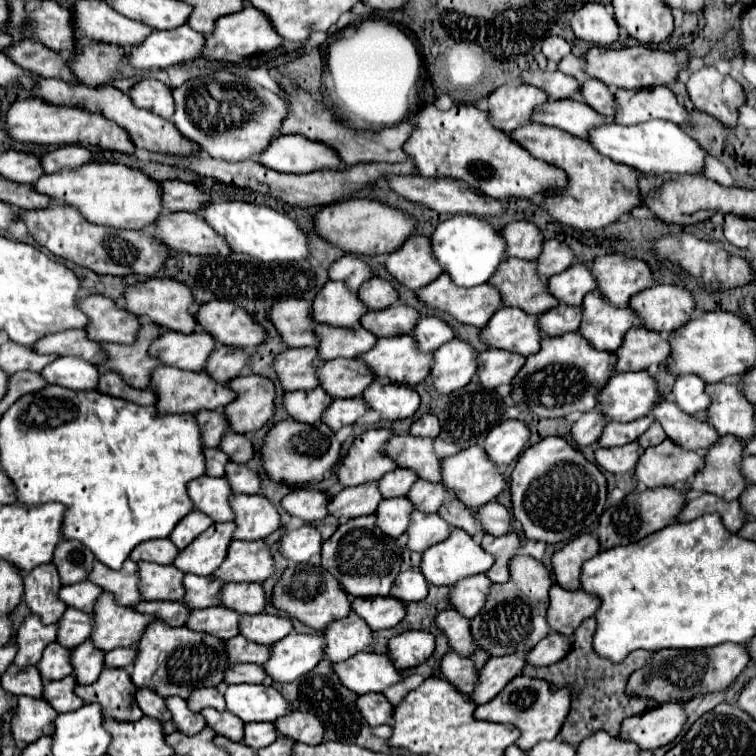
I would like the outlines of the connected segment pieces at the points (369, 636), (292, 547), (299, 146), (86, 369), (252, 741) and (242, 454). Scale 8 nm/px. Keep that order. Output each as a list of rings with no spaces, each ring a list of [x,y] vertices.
[[[351,612],[343,620],[335,620],[335,624],[325,630],[325,636],[327,658],[333,662],[343,662],[359,652],[373,650],[375,644],[375,632],[355,612]]]
[[[311,524],[287,530],[281,538],[283,556],[293,562],[307,562],[311,556],[321,554],[321,544],[323,544],[321,534]]]
[[[301,134],[275,136],[269,146],[257,154],[257,162],[277,172],[313,172],[319,168],[343,168],[339,156],[323,142],[309,140]]]
[[[63,356],[43,368],[41,376],[49,384],[71,390],[95,390],[99,384],[99,368],[77,356]]]
[[[253,722],[253,724],[245,724],[245,738],[243,742],[255,750],[265,748],[267,744],[273,744],[277,740],[279,732],[275,728],[275,724],[267,724],[267,722]]]
[[[227,432],[227,440],[223,440],[223,444],[219,446],[225,454],[229,454],[229,458],[233,462],[249,462],[255,454],[253,450],[253,442],[245,436],[245,434],[237,434],[237,432]]]

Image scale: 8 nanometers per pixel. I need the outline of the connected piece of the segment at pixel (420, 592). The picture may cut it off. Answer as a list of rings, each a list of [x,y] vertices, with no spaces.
[[[419,570],[399,572],[399,576],[391,588],[391,596],[399,598],[399,600],[403,598],[405,602],[423,600],[427,596],[427,580],[423,578],[423,574]]]

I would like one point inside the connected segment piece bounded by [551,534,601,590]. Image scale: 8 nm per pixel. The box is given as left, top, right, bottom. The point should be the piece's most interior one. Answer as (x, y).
(567, 562)

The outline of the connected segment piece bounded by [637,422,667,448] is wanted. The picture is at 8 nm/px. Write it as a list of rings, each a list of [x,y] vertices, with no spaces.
[[[653,422],[651,428],[649,428],[645,434],[639,436],[637,442],[641,444],[641,448],[649,448],[649,446],[657,446],[657,444],[661,444],[665,438],[667,438],[667,434],[663,432],[661,424],[659,424],[659,422]]]

